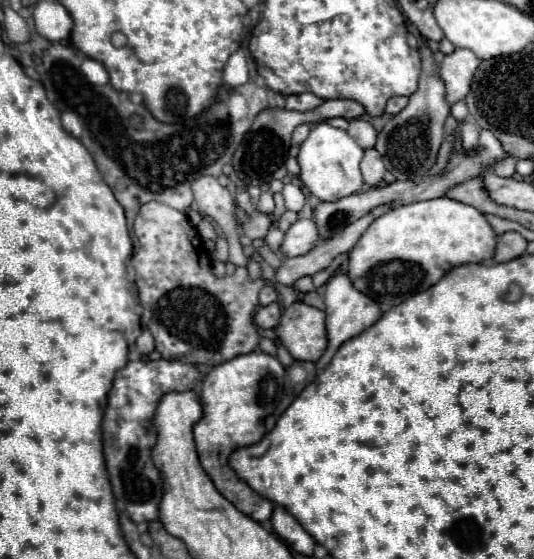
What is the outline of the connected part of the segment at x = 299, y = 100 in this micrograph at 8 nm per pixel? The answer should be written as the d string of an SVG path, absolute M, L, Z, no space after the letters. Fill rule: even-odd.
M296 94L296 96L286 96L286 110L308 112L308 110L318 108L322 102L324 102L324 100L318 98L316 94Z

